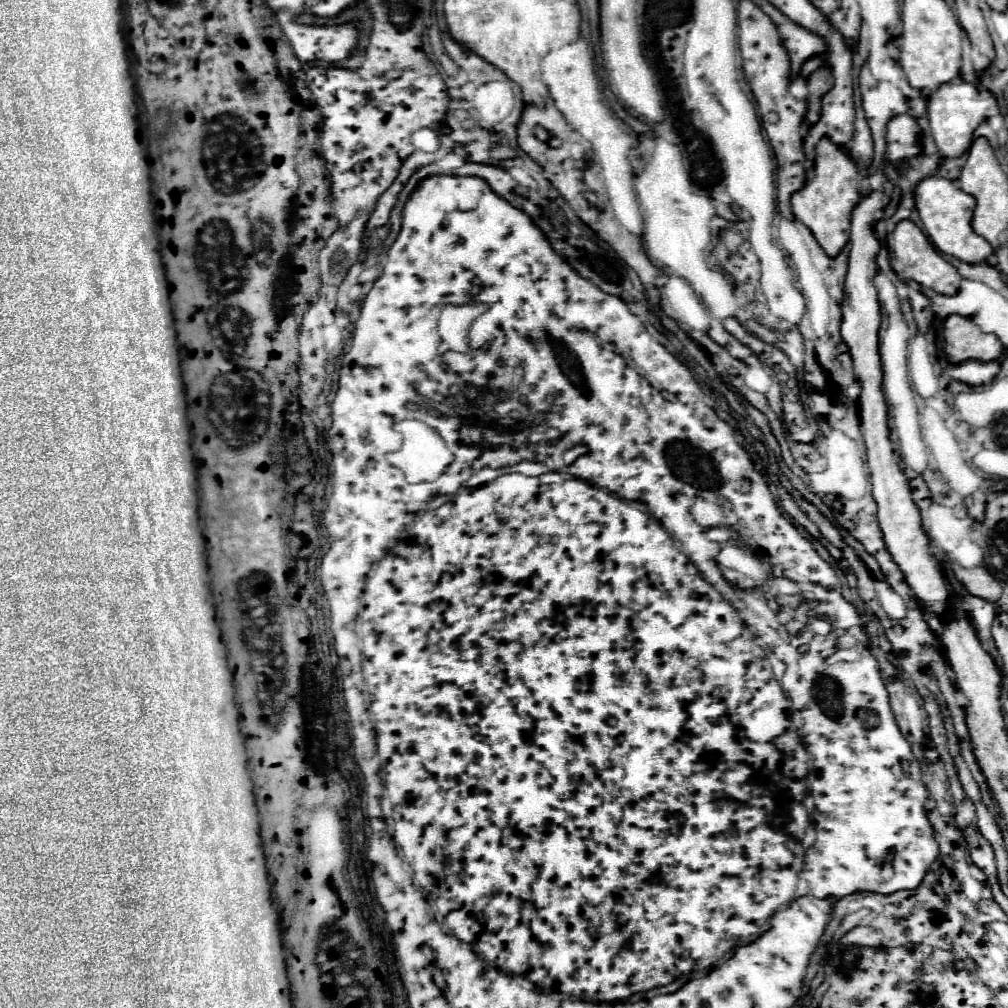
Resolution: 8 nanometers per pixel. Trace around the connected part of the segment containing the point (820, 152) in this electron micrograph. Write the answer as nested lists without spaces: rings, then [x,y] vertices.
[[[822,139],[816,147],[813,173],[814,177],[800,191],[792,193],[792,211],[796,219],[800,219],[812,231],[826,255],[836,257],[850,239],[852,211],[860,203],[858,165],[844,151],[840,151],[838,145],[830,143],[830,139]]]

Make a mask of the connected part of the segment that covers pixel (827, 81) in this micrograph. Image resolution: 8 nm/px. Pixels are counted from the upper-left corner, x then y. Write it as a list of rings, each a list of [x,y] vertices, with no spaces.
[[[820,67],[808,77],[808,113],[806,113],[806,119],[810,123],[816,123],[820,119],[822,95],[826,91],[830,91],[832,85],[834,85],[834,77],[832,77],[832,71],[828,67]]]

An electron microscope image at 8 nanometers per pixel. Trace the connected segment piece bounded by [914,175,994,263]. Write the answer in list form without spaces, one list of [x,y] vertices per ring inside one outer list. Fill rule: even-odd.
[[[924,177],[914,191],[916,211],[922,219],[922,225],[934,243],[934,247],[946,255],[952,255],[956,259],[962,259],[966,263],[982,263],[988,255],[994,253],[990,243],[974,233],[970,227],[970,219],[976,207],[976,199],[968,193],[964,193],[954,181],[944,177]]]

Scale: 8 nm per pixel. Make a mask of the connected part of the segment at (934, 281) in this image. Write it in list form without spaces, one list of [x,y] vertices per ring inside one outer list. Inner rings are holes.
[[[900,221],[890,239],[894,241],[894,257],[904,265],[902,273],[908,279],[914,279],[922,287],[928,287],[940,295],[956,295],[962,277],[958,275],[954,265],[950,265],[936,249],[932,249],[932,243],[926,239],[918,225],[914,225],[912,221]]]

